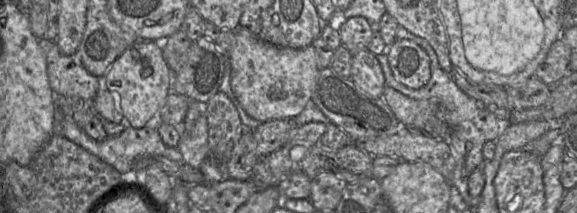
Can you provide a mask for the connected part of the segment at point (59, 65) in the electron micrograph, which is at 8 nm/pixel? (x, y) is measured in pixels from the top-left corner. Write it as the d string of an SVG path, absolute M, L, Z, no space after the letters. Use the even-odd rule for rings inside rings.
M47 39L38 41L47 61L49 83L57 98L69 100L71 97L80 97L85 101L92 101L101 89L106 89L105 77L98 79L84 68L79 49L75 54L66 56L60 52L56 42Z

